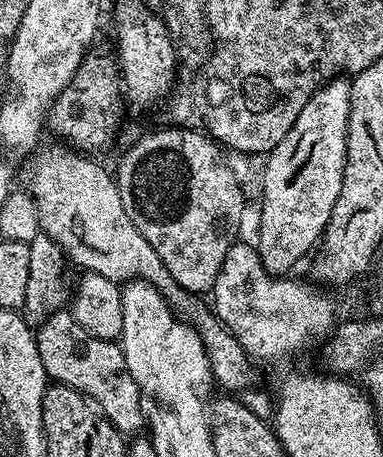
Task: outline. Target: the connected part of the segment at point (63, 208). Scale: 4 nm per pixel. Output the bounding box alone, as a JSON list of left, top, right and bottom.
[26,146,256,393]

